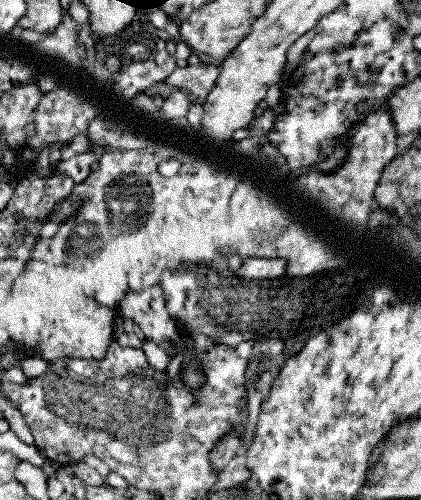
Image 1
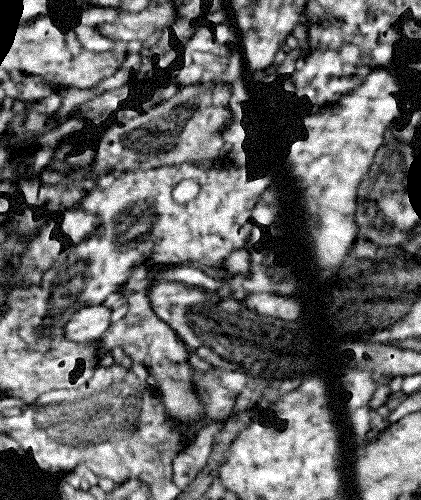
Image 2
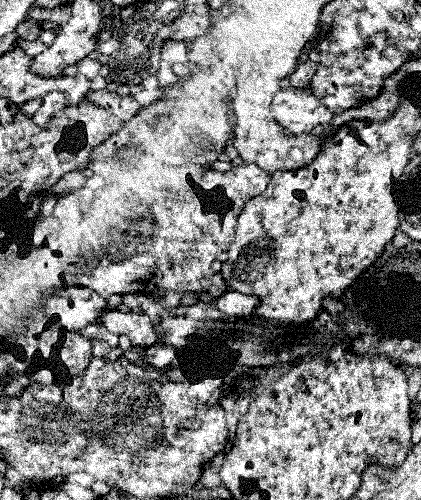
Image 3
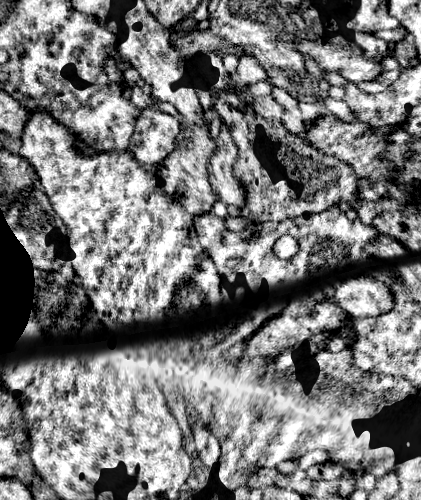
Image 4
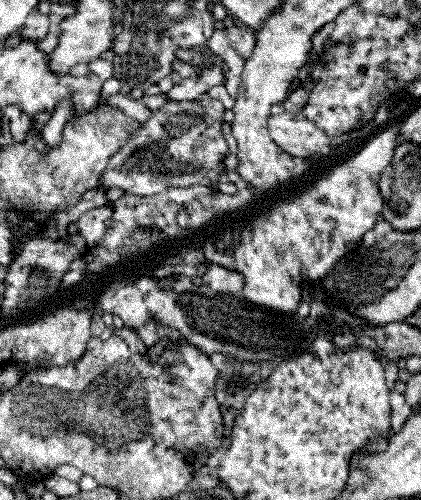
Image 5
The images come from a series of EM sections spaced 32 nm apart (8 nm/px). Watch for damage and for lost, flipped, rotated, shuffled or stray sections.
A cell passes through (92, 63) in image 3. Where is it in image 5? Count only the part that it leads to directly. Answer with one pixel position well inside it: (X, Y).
(103, 69)

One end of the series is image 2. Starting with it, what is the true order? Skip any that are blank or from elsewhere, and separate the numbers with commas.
2, 4, 1, 5, 3

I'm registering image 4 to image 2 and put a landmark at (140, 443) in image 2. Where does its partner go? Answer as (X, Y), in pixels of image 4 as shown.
(250, 422)

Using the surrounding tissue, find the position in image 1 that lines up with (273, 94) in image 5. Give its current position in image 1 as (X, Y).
(238, 121)

